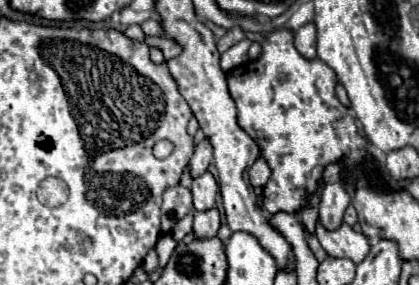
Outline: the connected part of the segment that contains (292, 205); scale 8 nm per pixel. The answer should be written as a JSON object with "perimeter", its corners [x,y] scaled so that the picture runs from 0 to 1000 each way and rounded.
{"perimeter":[[[661,102],[637,123],[628,144],[628,186],[609,214],[609,242],[599,228],[570,228],[547,263],[547,326],[556,354],[566,361],[566,425],[570,439],[609,488],[609,502],[623,523],[623,551],[637,558],[652,614],[632,649],[632,733],[642,747],[656,740],[685,740],[709,747],[728,698],[742,677],[757,670],[761,614],[771,607],[771,586],[790,572],[790,558],[809,558],[809,544],[828,544],[838,558],[833,607],[847,628],[847,586],[857,586],[857,558],[876,558],[876,509],[857,481],[847,425],[828,404],[823,368],[800,333],[804,270],[766,207],[728,207],[699,158],[699,116],[685,102]]]}

